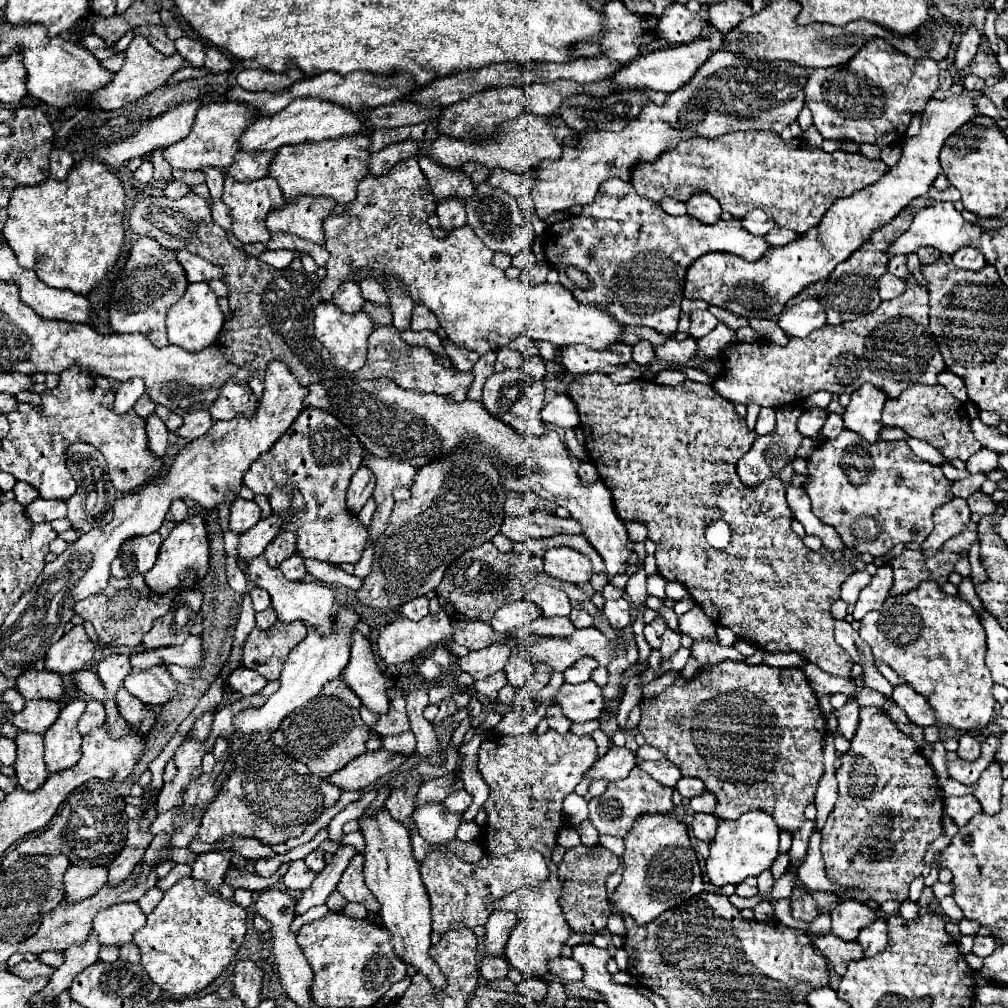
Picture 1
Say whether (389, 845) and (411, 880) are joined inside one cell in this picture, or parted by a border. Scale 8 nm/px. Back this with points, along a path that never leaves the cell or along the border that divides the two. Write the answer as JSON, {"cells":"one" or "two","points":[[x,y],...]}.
{"cells":"one","points":[[409,883]]}

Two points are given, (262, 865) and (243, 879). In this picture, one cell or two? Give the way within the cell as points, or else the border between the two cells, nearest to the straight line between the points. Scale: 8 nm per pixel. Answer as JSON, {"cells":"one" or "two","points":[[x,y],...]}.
{"cells":"two","points":[[256,873],[261,875],[261,877],[270,877],[277,872],[277,870],[280,868],[282,864],[289,862]]}

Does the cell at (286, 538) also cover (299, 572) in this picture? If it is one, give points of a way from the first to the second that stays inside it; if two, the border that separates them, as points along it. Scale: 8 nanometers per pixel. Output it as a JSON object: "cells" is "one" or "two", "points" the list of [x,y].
{"cells":"two","points":[[278,568],[278,566],[284,560],[287,560],[289,557],[292,557],[294,554],[297,553]]}

